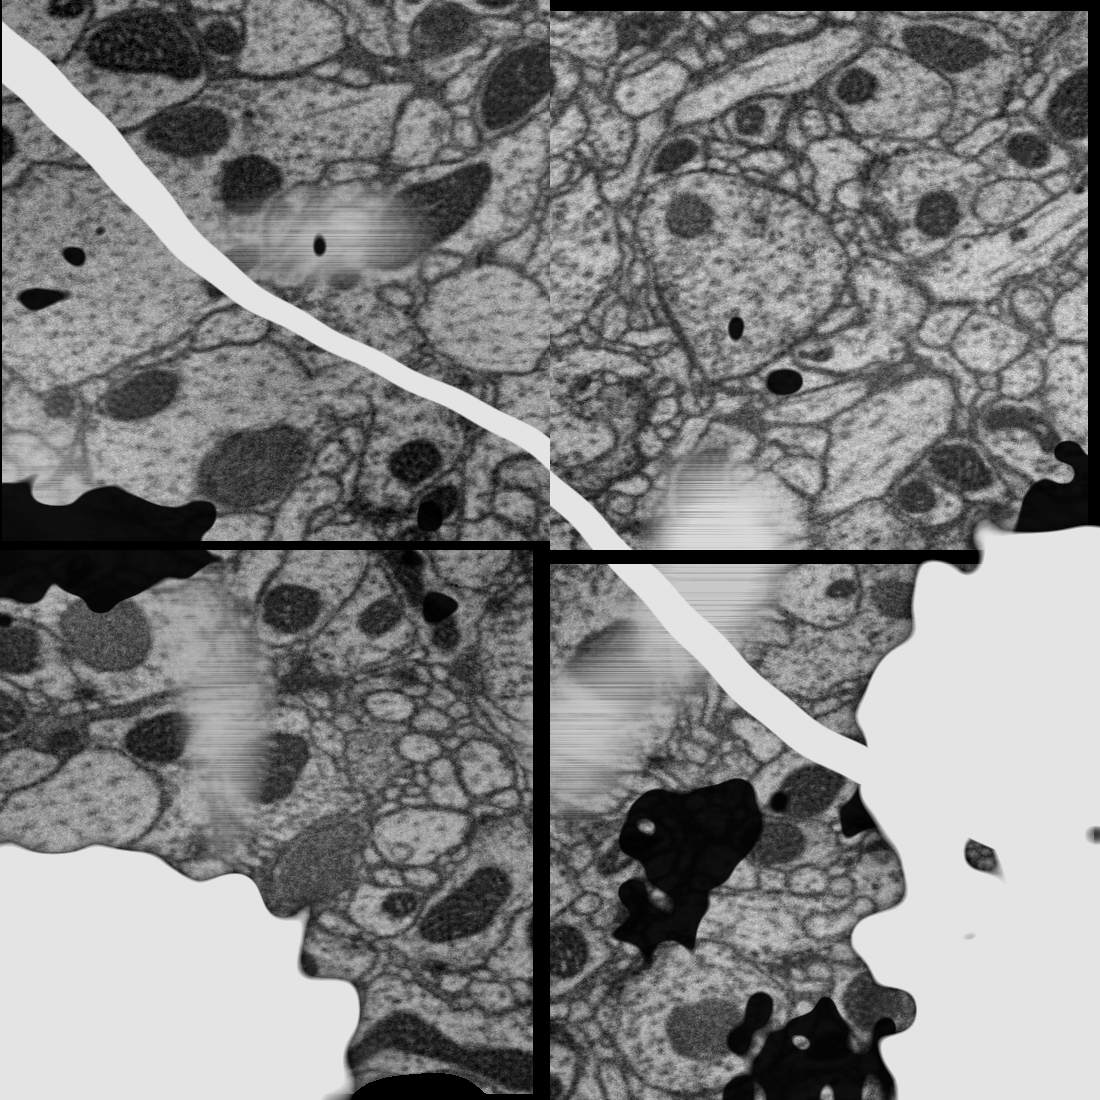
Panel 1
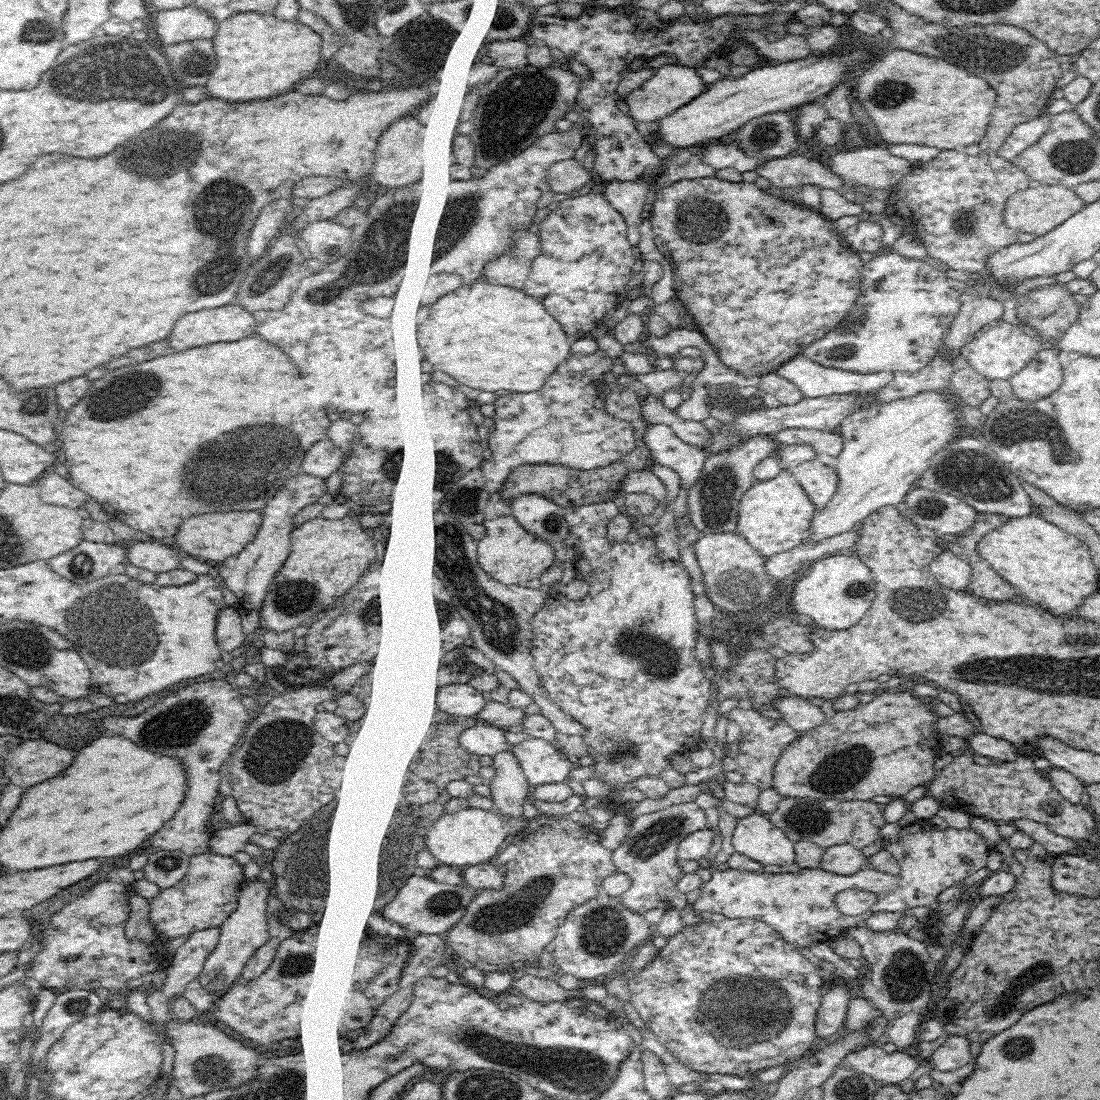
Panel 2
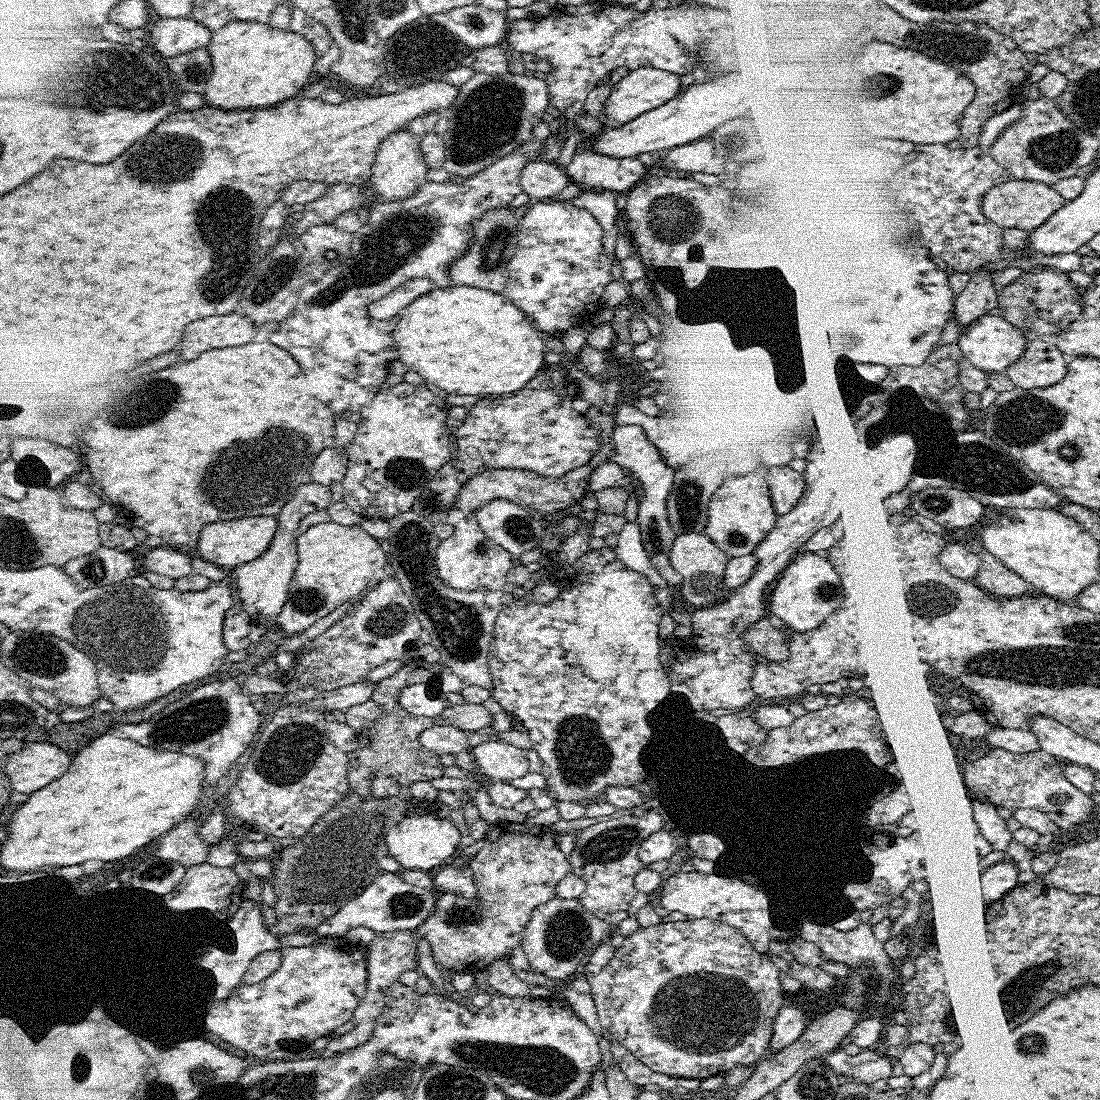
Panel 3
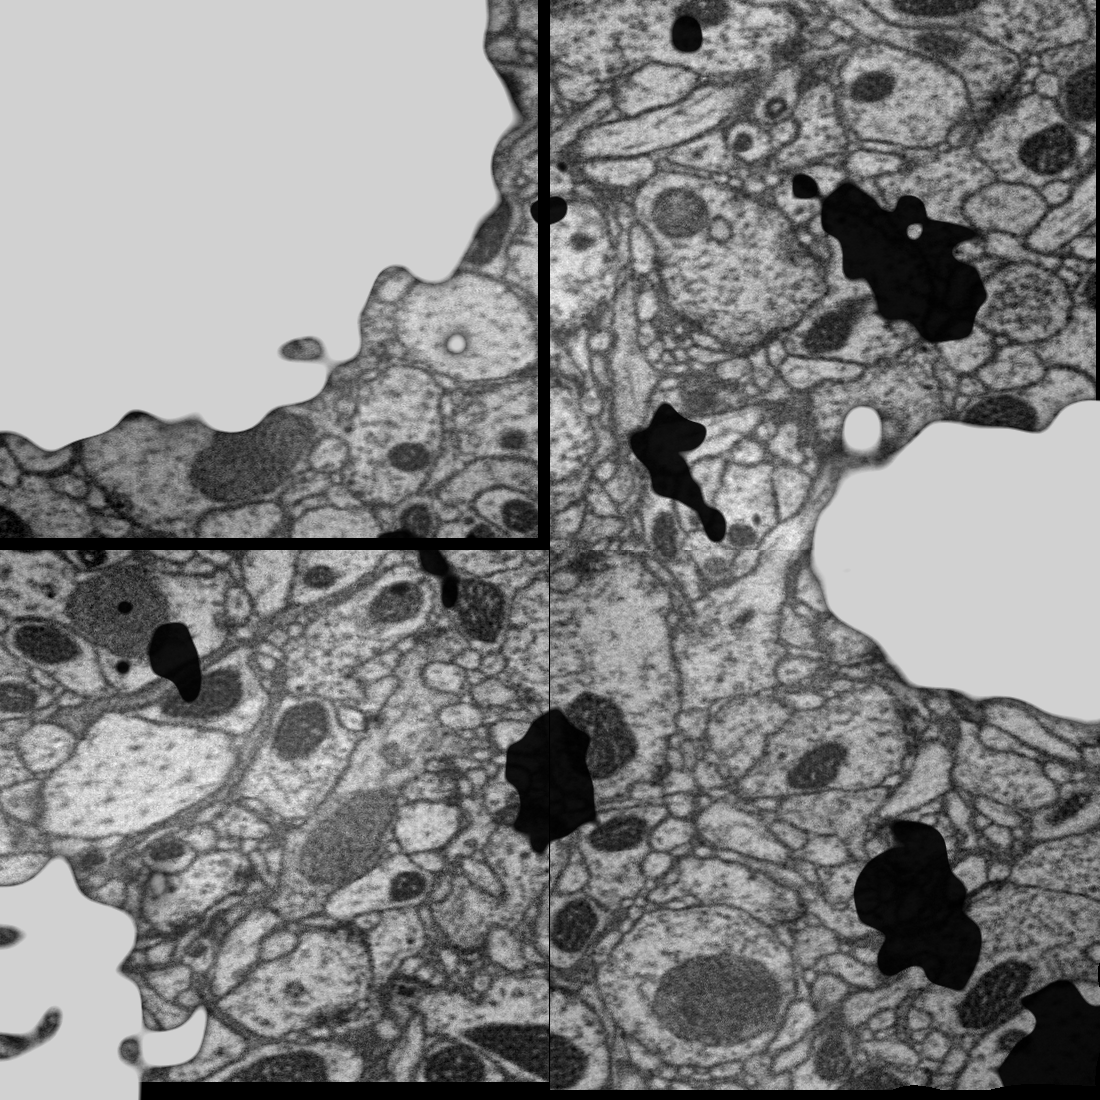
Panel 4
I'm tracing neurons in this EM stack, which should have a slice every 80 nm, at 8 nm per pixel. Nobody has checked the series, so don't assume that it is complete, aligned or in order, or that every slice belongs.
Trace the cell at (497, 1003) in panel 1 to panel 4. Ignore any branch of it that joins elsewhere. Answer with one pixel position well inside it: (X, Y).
(503, 948)

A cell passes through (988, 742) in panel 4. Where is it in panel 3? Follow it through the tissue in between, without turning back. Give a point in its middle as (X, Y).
(1019, 742)

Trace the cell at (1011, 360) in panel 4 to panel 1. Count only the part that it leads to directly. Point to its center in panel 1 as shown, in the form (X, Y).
(1021, 380)

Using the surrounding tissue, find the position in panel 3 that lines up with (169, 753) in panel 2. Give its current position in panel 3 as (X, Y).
(173, 757)

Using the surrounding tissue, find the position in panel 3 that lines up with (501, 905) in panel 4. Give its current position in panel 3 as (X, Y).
(495, 926)

